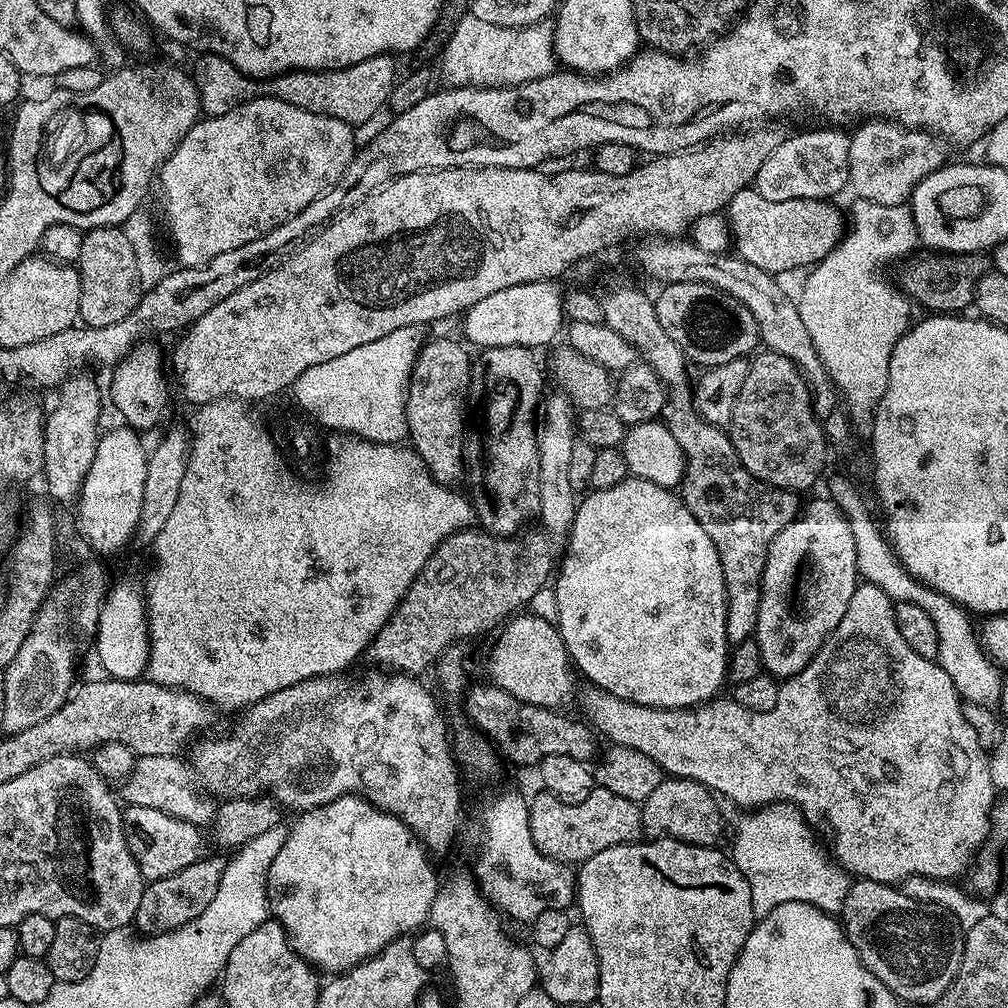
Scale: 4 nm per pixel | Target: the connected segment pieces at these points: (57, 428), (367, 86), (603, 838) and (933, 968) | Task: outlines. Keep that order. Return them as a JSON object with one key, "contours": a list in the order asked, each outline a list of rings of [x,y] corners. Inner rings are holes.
{"contours":[[[[78,374],[74,376],[71,380],[65,381],[60,385],[58,389],[58,395],[60,395],[60,401],[57,402],[56,405],[53,406],[52,412],[47,413],[46,419],[44,421],[44,471],[42,473],[42,480],[45,480],[48,483],[48,492],[53,496],[54,499],[57,500],[60,504],[68,504],[71,502],[79,501],[80,492],[84,488],[84,479],[86,478],[86,474],[90,470],[90,466],[94,462],[94,458],[96,457],[96,451],[98,450],[98,446],[100,445],[100,441],[102,439],[102,431],[100,432],[100,428],[96,423],[100,420],[100,392],[96,389],[96,384],[92,380],[87,380],[87,375]]],[[[200,54],[197,57],[196,65],[190,68],[190,75],[196,82],[200,107],[205,117],[230,114],[234,106],[242,106],[260,96],[273,96],[302,110],[338,118],[355,126],[382,111],[398,79],[396,64],[392,61],[395,59],[388,54],[366,58],[366,62],[345,68],[298,68],[295,72],[282,72],[267,78],[248,76],[221,56]]],[[[599,786],[592,789],[586,802],[577,804],[567,804],[551,792],[540,790],[536,797],[531,797],[528,813],[534,846],[551,860],[569,866],[579,866],[615,844],[635,844],[645,835],[640,805],[630,802],[630,798],[618,798],[618,794],[610,794],[610,790]]],[[[857,879],[849,883],[846,902],[838,916],[844,932],[848,935],[848,941],[852,943],[862,962],[897,998],[904,1002],[909,1000],[912,1004],[931,1005],[954,982],[961,954],[958,936],[956,940],[955,934],[952,933],[953,925],[948,925],[939,914],[941,915],[929,905],[908,898],[899,887]]]]}

